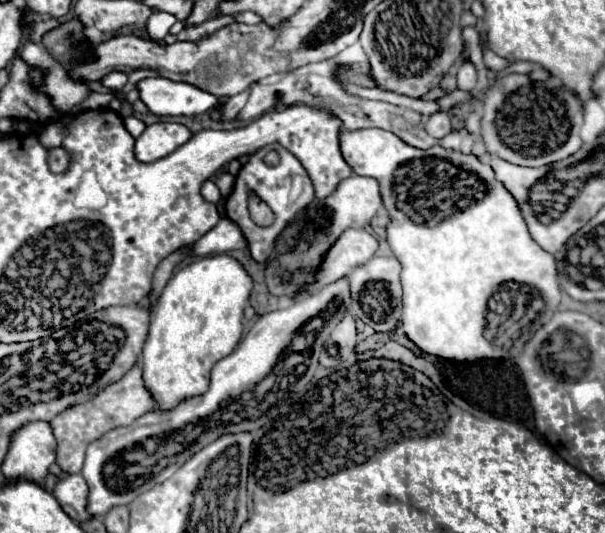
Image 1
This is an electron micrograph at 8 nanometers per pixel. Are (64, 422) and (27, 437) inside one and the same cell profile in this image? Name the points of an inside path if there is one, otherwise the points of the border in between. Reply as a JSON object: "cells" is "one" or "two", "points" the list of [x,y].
{"cells":"two","points":[[50,423],[53,435],[57,440],[56,463]]}

